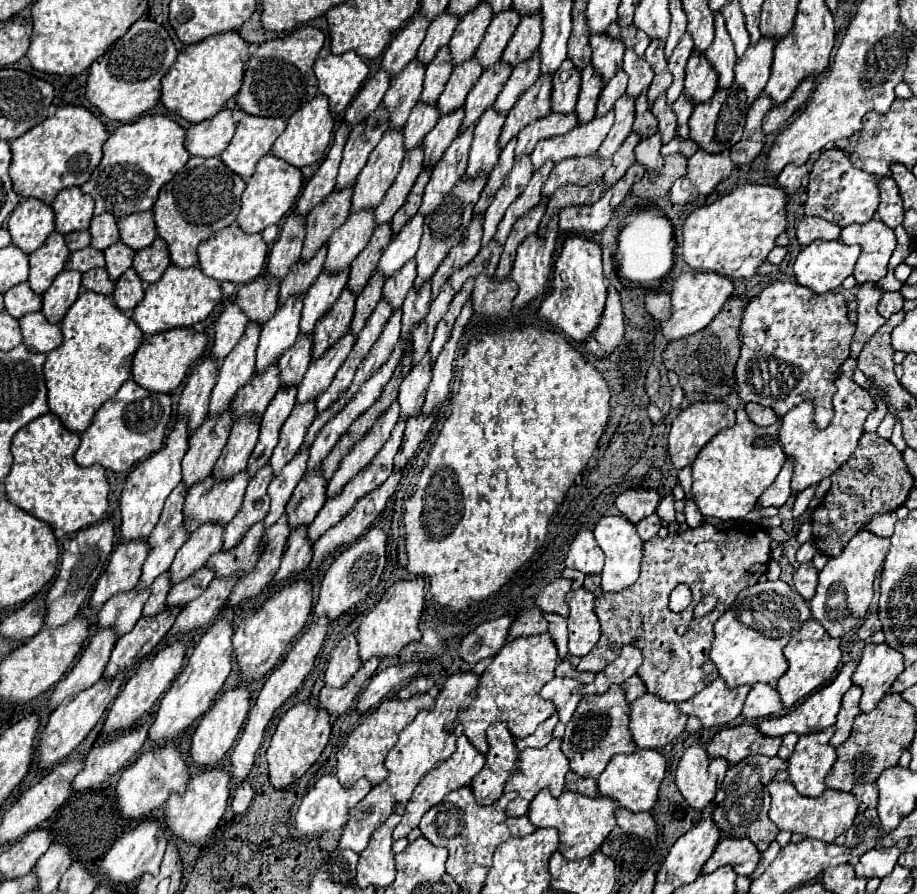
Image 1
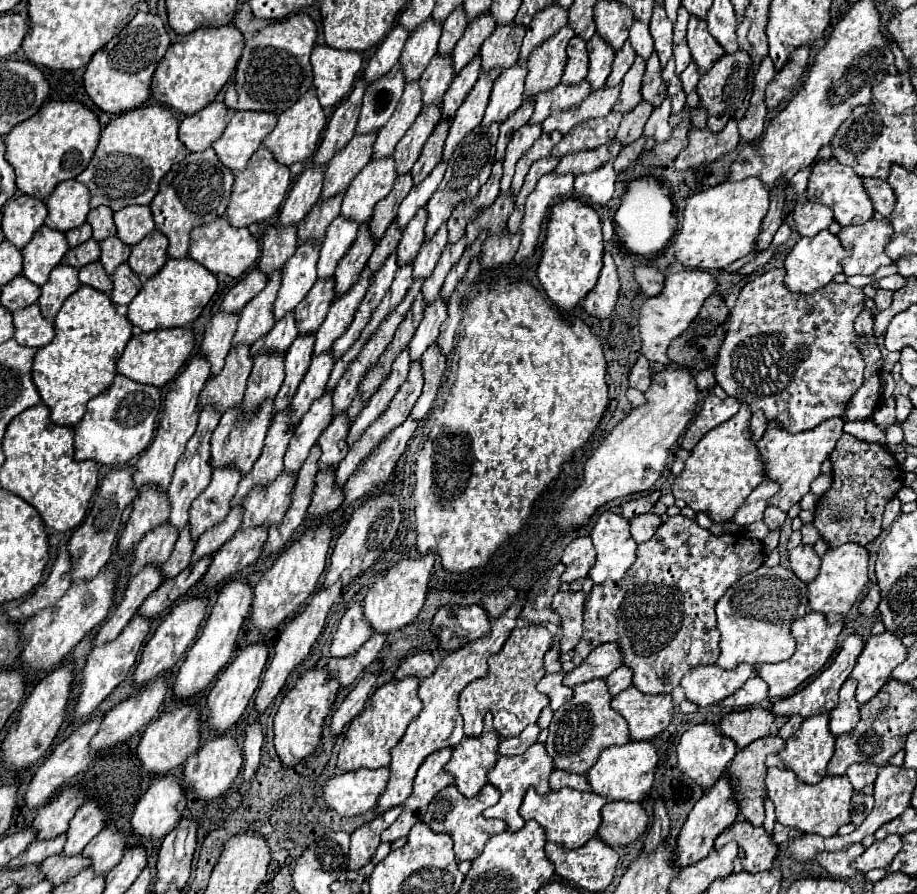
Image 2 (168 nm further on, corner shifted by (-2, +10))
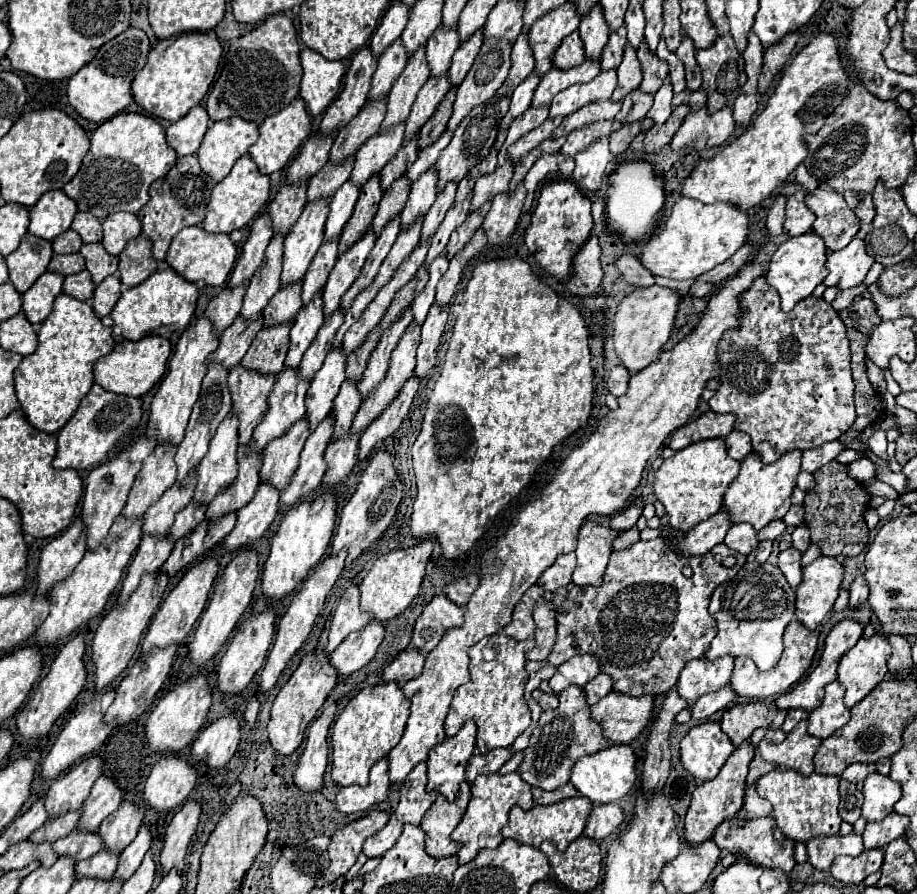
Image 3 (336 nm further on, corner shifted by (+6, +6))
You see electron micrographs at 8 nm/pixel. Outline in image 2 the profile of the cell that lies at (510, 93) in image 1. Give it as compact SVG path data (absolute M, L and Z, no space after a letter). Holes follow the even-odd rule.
M552 3L550 7L546 7L546 11L538 11L538 15L534 17L534 23L530 23L522 49L520 49L520 61L526 61L530 51L540 45L542 41L546 41L548 37L552 37L560 27L566 25L568 19L568 11L562 11L562 7L558 7L558 3Z

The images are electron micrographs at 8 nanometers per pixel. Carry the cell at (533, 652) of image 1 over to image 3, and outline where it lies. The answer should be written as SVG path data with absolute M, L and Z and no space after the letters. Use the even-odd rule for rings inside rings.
M490 635L478 641L474 647L470 647L470 681L464 683L462 687L456 689L448 717L446 717L446 735L454 737L464 721L474 719L478 727L478 737L476 737L476 751L478 753L488 753L490 749L496 747L510 747L518 735L524 733L524 729L530 725L530 709L524 699L524 685L528 681L528 671L526 671L526 651L532 649L536 641L532 637L524 641L510 639L506 635ZM492 647L494 649L494 659L488 659L484 655L484 649Z

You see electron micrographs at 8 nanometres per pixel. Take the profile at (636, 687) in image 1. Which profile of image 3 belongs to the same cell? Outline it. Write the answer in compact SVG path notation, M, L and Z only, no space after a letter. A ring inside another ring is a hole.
M600 673L598 677L594 677L586 687L584 687L586 695L588 695L588 703L594 705L598 703L604 695L608 695L612 691L612 679L606 673Z

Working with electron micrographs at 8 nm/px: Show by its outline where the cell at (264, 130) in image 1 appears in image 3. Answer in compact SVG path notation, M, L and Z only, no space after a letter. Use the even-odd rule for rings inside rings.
M228 117L208 127L204 141L198 149L200 167L214 181L222 181L234 163L248 153L250 145L258 139L258 123L242 117Z

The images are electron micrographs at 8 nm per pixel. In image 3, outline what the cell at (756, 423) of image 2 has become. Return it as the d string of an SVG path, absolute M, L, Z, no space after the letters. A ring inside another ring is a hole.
M732 429L730 435L726 437L726 447L728 447L728 455L736 461L742 461L752 451L750 437L742 431L736 431L736 429Z

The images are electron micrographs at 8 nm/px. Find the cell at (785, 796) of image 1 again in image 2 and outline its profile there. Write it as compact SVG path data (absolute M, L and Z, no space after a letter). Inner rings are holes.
M770 767L766 777L766 789L768 797L776 805L776 821L784 827L794 827L802 833L834 837L842 825L850 823L850 799L854 789L846 775L826 775L820 783L806 785L794 775L794 771Z

